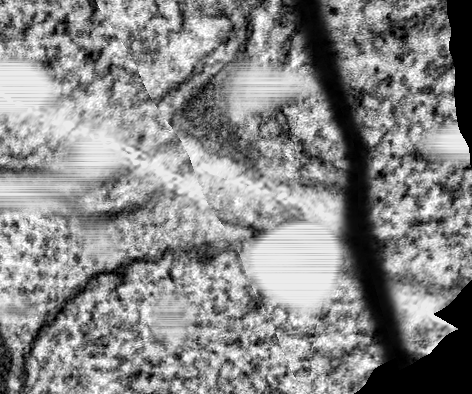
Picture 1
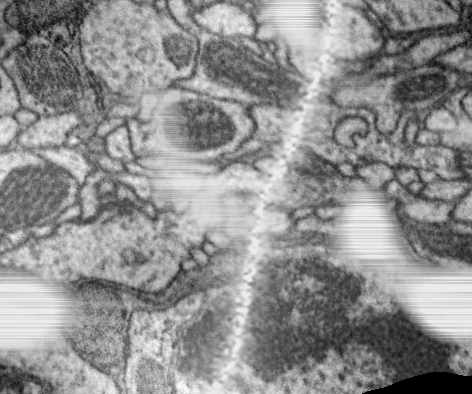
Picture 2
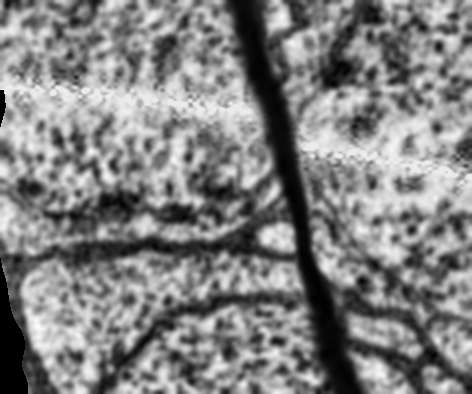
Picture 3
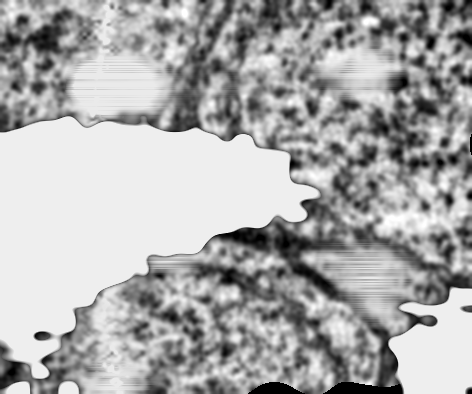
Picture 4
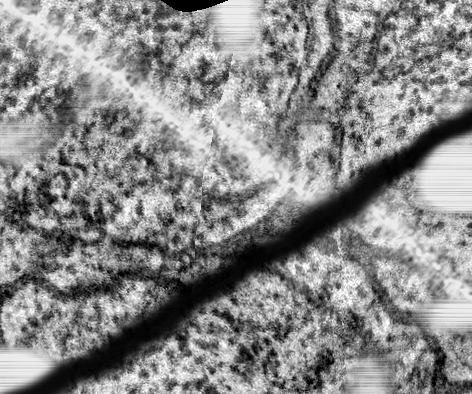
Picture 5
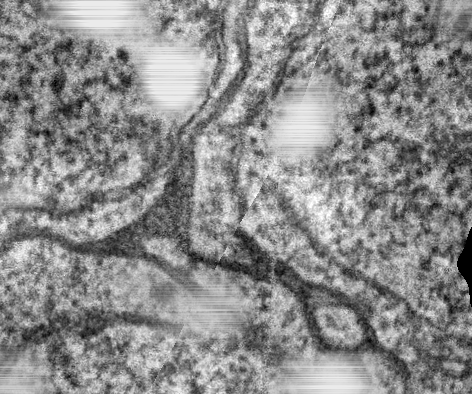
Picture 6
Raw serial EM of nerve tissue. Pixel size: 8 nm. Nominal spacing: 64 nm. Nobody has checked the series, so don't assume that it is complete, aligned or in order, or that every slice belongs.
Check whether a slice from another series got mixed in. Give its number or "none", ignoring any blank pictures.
2

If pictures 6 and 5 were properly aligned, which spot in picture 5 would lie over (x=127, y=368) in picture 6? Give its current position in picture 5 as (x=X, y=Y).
(x=213, y=309)

